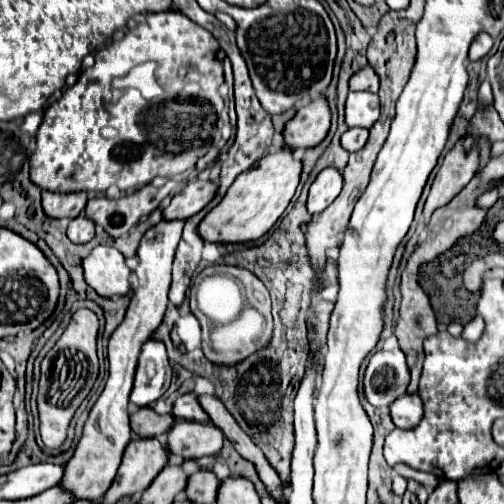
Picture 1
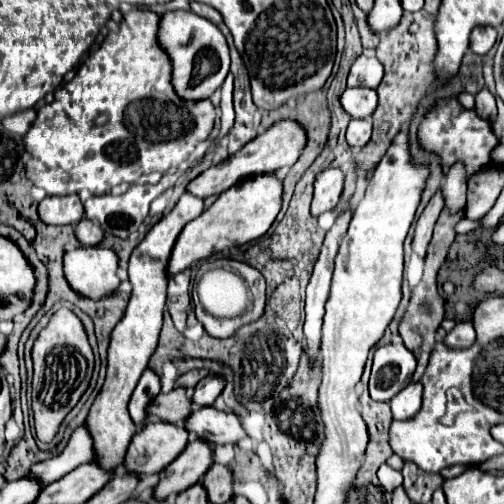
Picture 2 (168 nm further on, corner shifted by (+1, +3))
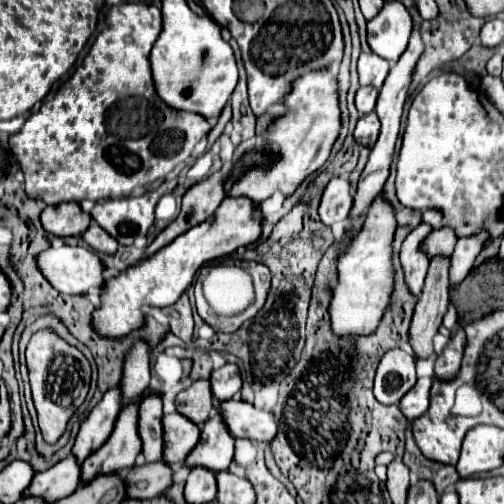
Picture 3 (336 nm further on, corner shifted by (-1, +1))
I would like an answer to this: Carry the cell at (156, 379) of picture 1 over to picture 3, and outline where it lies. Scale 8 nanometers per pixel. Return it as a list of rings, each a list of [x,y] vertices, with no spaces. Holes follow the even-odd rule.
[[[152,394],[150,398],[142,400],[138,432],[142,434],[142,442],[144,442],[142,454],[146,456],[146,462],[162,460],[164,428],[162,428],[162,398],[160,398],[160,394]]]

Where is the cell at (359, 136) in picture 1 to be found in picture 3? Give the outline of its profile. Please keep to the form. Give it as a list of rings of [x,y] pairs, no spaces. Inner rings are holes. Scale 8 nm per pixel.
[[[370,112],[366,116],[360,116],[358,124],[356,124],[356,130],[354,130],[354,138],[360,146],[366,146],[366,148],[372,148],[378,140],[378,134],[380,134],[380,120],[376,116],[376,112]]]

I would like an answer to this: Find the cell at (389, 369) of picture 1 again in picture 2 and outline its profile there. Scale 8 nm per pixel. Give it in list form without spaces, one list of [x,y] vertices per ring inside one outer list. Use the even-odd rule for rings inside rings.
[[[384,344],[374,352],[370,374],[370,396],[378,402],[388,402],[412,382],[416,358],[402,344]]]

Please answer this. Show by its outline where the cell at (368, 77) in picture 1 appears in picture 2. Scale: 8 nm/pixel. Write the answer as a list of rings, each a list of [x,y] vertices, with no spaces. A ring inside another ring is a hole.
[[[360,56],[350,68],[348,74],[348,86],[366,86],[366,88],[378,88],[382,82],[382,64],[374,56]]]

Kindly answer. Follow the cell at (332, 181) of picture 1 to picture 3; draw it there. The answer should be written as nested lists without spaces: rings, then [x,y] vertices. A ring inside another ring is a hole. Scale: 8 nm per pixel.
[[[332,178],[324,190],[320,202],[320,218],[326,226],[334,222],[348,220],[352,210],[352,196],[350,196],[350,182],[344,178]]]

